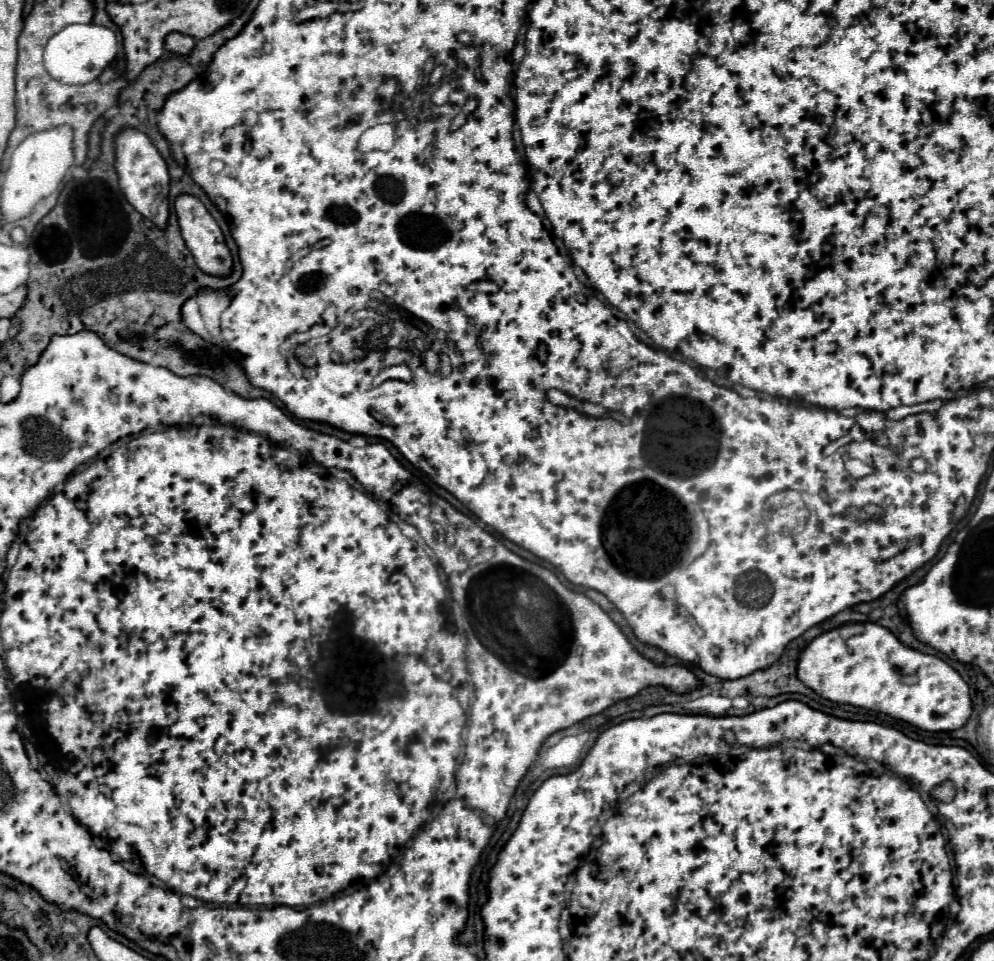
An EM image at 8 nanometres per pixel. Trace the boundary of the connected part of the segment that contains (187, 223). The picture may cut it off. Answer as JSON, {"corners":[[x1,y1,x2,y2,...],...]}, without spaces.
{"corners":[[178,196,176,198,176,214,178,214,178,222,180,222,180,230,182,236,186,240,186,246,190,248,198,268,210,276,230,276,232,274,232,252,224,242,224,234,220,230,220,226,216,224,216,220,210,216,210,212,206,210,206,206,194,198,194,196]]}

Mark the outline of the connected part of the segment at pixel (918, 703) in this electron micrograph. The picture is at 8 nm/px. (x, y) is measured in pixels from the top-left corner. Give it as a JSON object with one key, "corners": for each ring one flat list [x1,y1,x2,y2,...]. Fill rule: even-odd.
{"corners":[[874,622,844,624,816,636,802,650,796,676,822,698,884,712,930,732,956,730,972,714,968,684,952,666,904,646,888,628],[914,674,916,680,904,680]]}

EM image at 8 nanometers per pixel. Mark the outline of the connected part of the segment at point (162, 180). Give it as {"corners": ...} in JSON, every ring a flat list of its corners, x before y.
{"corners":[[128,128,116,136,116,172,126,200,158,228,168,226,170,218,170,176,168,166,148,136,136,128]]}

